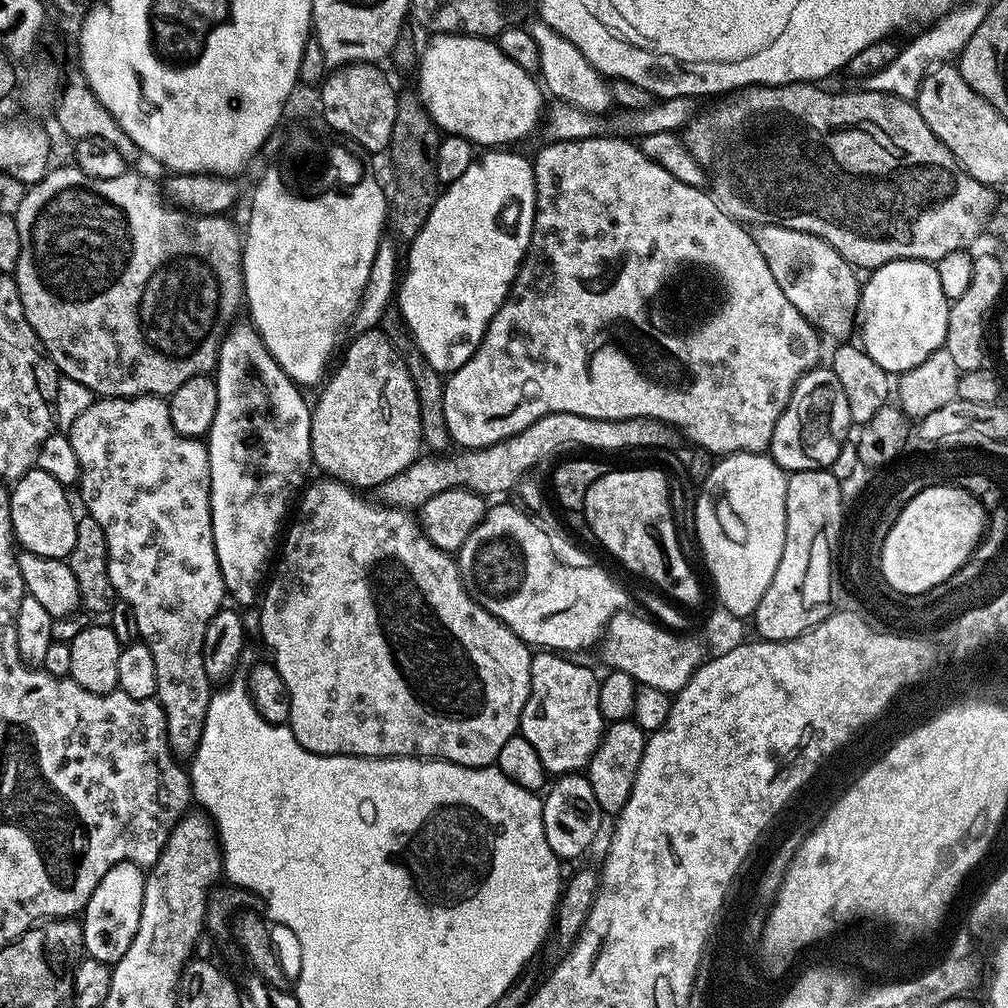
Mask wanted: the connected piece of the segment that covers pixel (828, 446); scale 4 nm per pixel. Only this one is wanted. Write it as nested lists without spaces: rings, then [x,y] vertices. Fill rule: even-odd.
[[[831,366],[811,368],[796,383],[786,410],[776,420],[770,445],[772,461],[788,474],[831,469],[844,448],[848,428],[852,427],[850,406],[846,406],[846,394],[842,394],[838,374],[834,374]]]

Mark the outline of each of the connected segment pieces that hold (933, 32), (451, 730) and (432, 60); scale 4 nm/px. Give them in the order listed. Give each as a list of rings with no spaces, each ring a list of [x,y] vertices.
[[[972,4],[969,8],[957,6],[945,14],[941,20],[935,20],[927,25],[912,41],[901,47],[900,53],[878,74],[867,77],[866,88],[869,92],[886,92],[890,96],[897,96],[903,100],[915,101],[923,80],[936,69],[951,65],[962,54],[966,42],[974,38],[974,30],[982,26],[984,21],[985,5]]]
[[[336,479],[337,481],[314,480],[303,489],[302,495],[299,497],[298,505],[300,504],[300,513],[297,514],[296,521],[293,522],[292,529],[288,532],[288,537],[286,537],[287,532],[283,537],[282,548],[284,544],[284,553],[280,556],[280,565],[276,568],[276,577],[273,580],[271,577],[267,581],[266,587],[262,592],[262,599],[258,604],[258,609],[260,608],[260,636],[265,640],[269,650],[272,651],[272,656],[270,656],[271,663],[275,664],[278,674],[282,674],[282,682],[286,682],[286,690],[290,694],[290,714],[288,715],[287,727],[291,728],[294,738],[302,747],[314,754],[322,754],[323,756],[431,758],[434,760],[449,760],[451,764],[461,764],[467,768],[487,768],[495,765],[498,758],[498,750],[502,750],[502,746],[506,746],[506,742],[511,736],[517,735],[520,726],[520,715],[526,706],[528,695],[530,694],[530,666],[532,665],[534,655],[533,649],[525,644],[522,638],[518,638],[518,634],[514,634],[509,630],[501,620],[494,618],[494,614],[490,614],[485,608],[478,606],[478,602],[474,602],[470,598],[470,594],[464,589],[464,583],[460,581],[460,572],[456,568],[455,559],[449,553],[443,552],[441,548],[431,544],[427,536],[424,535],[419,523],[413,517],[412,520],[408,517],[411,515],[407,511],[399,508],[377,506],[372,502],[367,504],[366,501],[359,500],[356,497],[359,495],[339,479]]]
[[[442,32],[431,38],[419,53],[418,93],[425,113],[441,133],[461,136],[474,146],[512,146],[535,126],[537,129],[545,93],[533,73],[522,70],[522,66],[502,54],[499,43],[455,32]]]

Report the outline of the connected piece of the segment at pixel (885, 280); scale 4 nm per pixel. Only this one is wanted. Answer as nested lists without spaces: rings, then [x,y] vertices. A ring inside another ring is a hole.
[[[895,260],[871,269],[867,276],[858,309],[864,352],[890,374],[914,370],[918,362],[926,362],[934,350],[943,348],[946,338],[950,302],[942,294],[936,265],[927,260]]]

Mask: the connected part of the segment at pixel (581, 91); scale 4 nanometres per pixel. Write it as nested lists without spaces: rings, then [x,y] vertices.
[[[543,22],[531,25],[530,31],[534,42],[538,42],[540,58],[538,76],[549,97],[556,96],[552,98],[597,114],[607,113],[607,108],[613,107],[611,87],[606,83],[605,77],[600,75],[600,71],[590,62],[586,62],[582,50],[578,50],[574,46],[574,42],[566,42],[566,38],[562,38],[562,34],[558,34]]]

